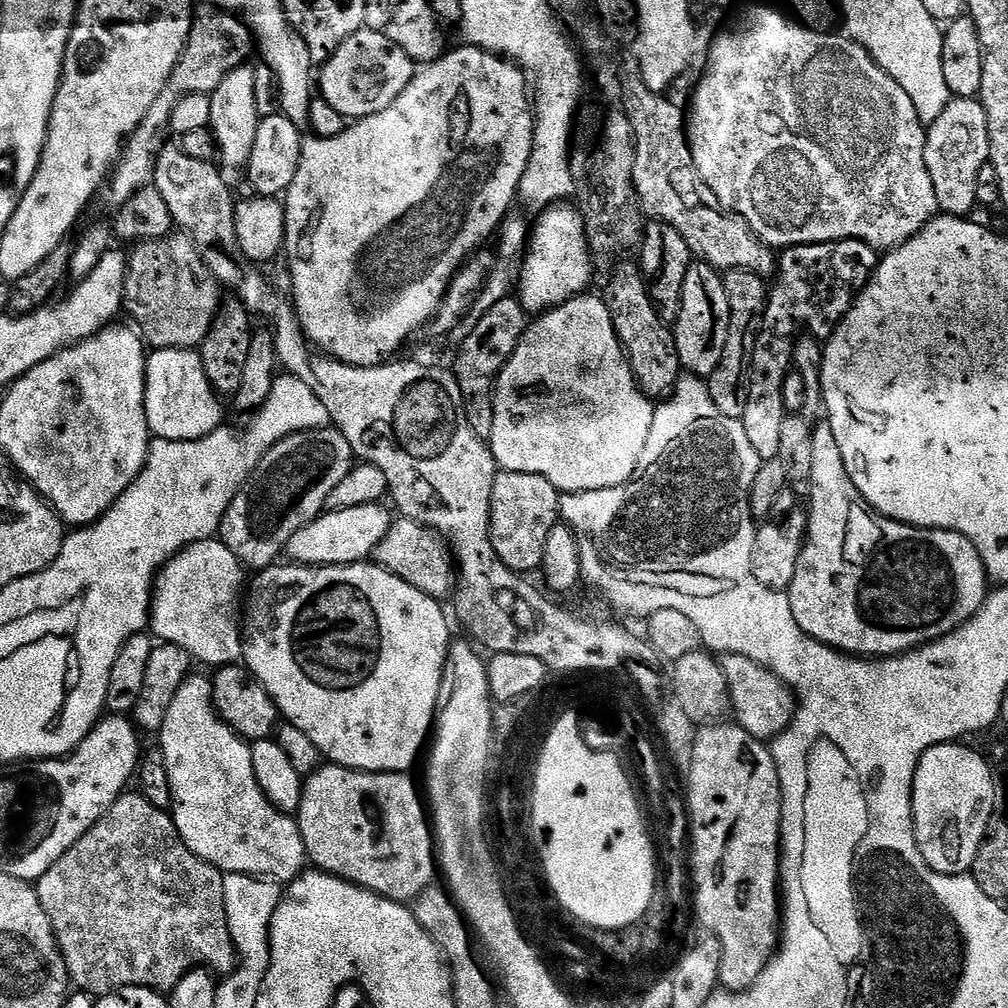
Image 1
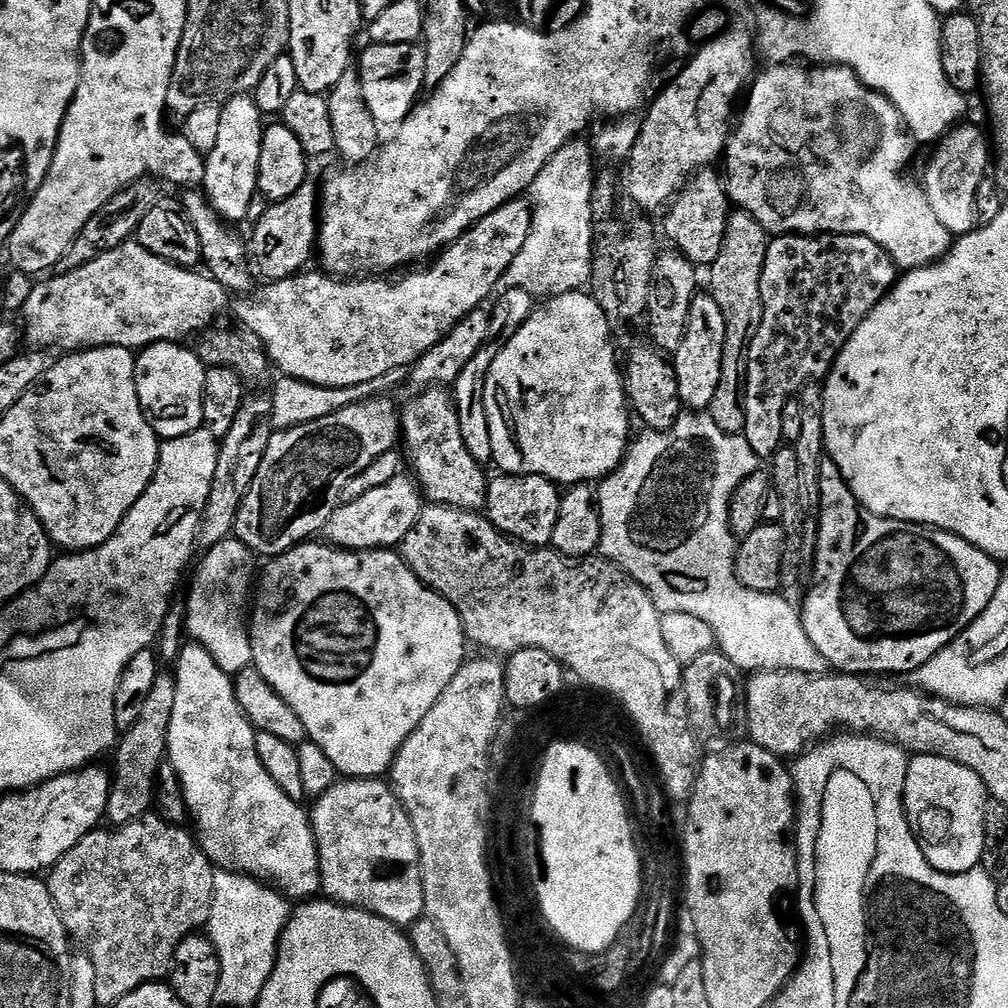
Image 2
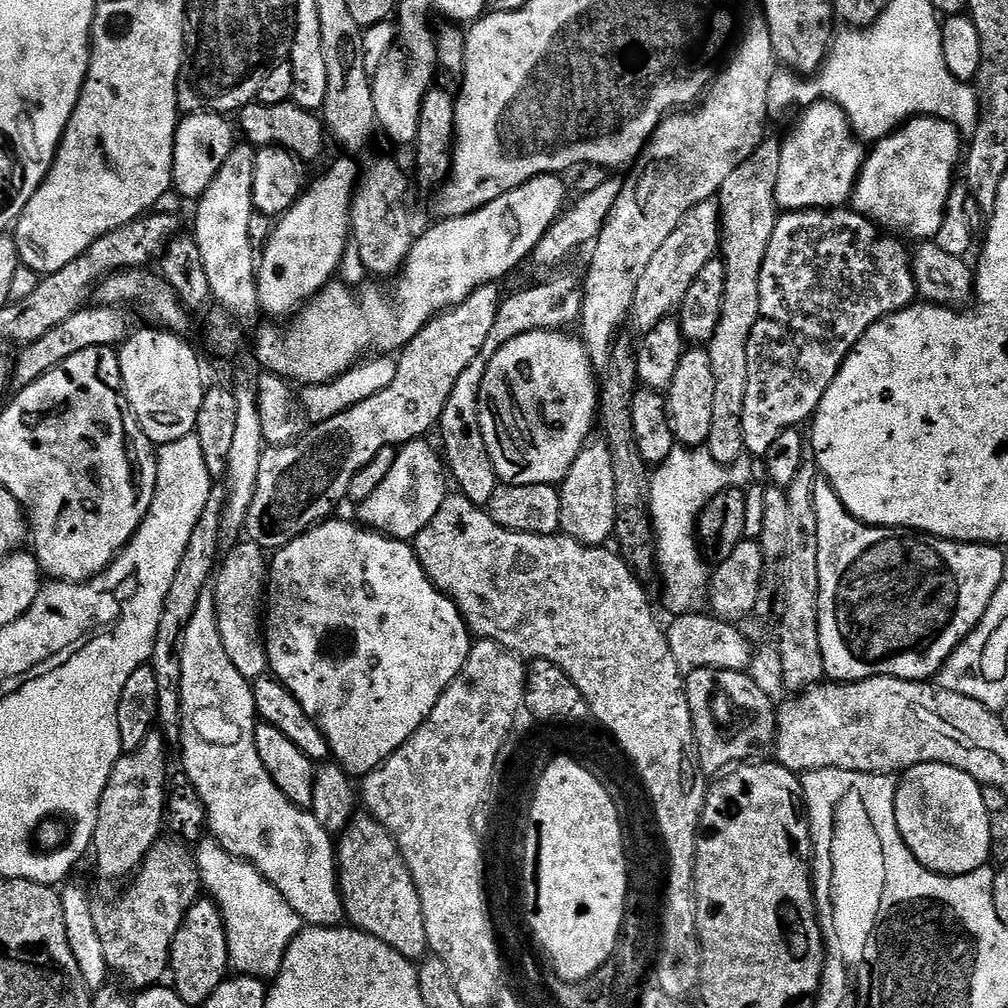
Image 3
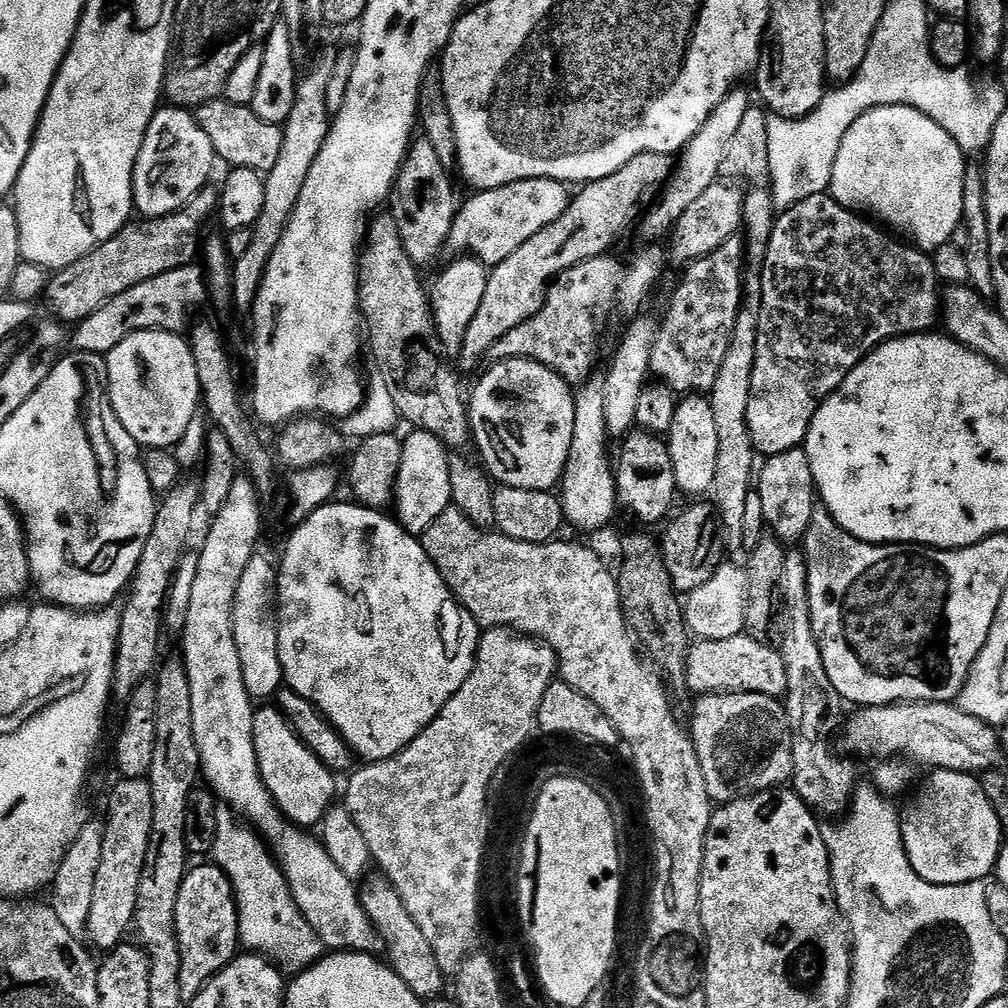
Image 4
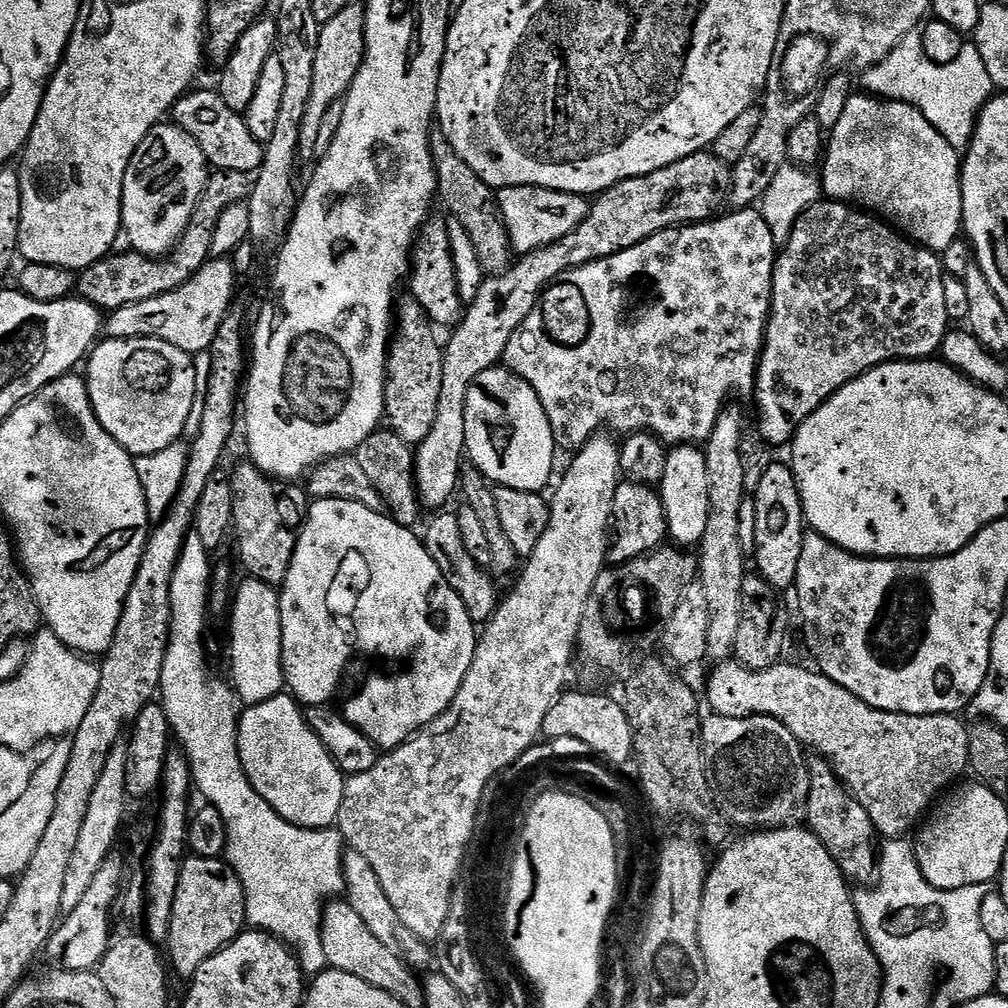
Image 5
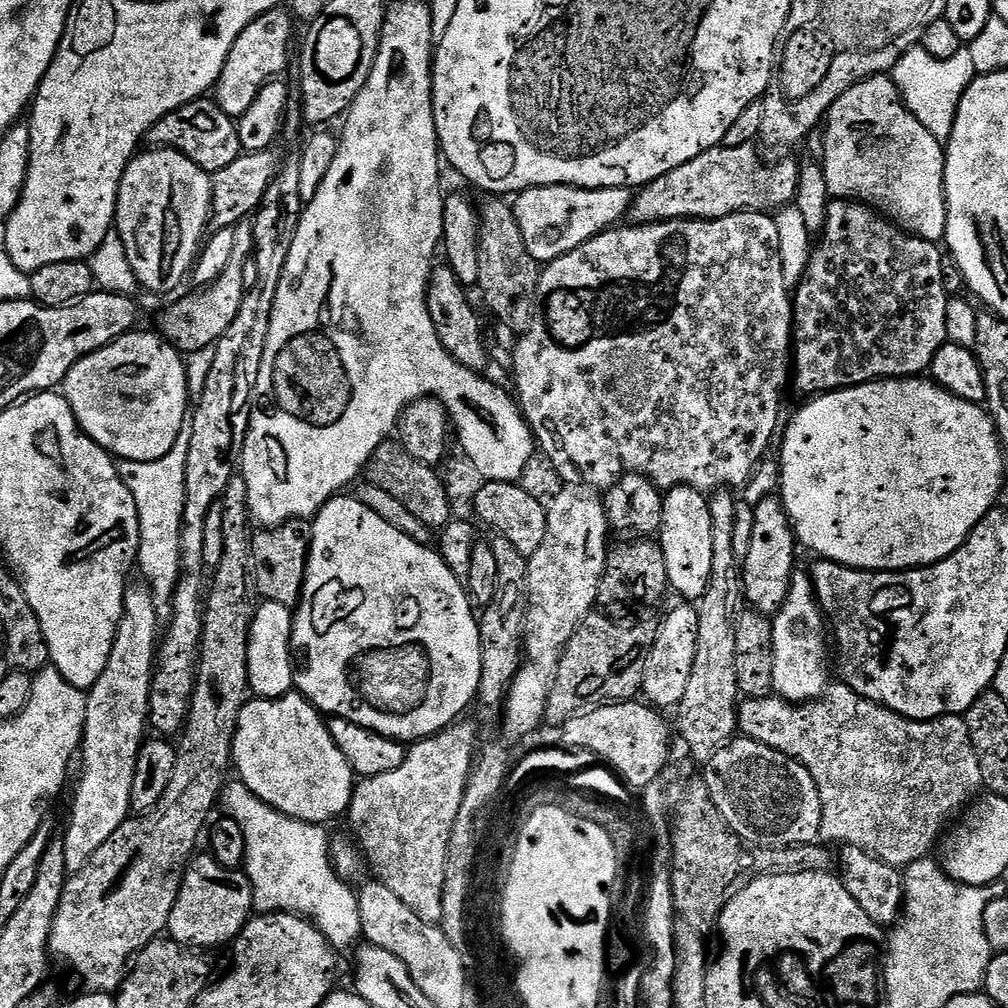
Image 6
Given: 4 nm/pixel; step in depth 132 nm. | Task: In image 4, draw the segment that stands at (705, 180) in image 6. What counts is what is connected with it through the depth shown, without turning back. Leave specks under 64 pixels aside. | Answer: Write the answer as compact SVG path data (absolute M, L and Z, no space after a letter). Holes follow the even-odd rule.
M643 152L638 154L638 158L630 158L622 170L583 185L577 191L580 193L577 196L575 193L569 199L568 209L556 221L538 230L534 238L522 242L522 246L518 246L518 250L514 250L506 262L495 264L488 273L482 304L478 306L478 312L466 329L466 338L462 338L458 353L461 366L468 372L474 371L480 356L481 360L487 357L498 338L538 314L544 305L544 297L557 276L596 256L611 253L615 249L612 247L615 246L616 239L632 223L632 227L637 223L645 207L644 199L656 187L659 189L667 185L673 172L673 161L662 154ZM419 430L403 437L404 453L394 487L395 519L411 536L423 537L426 529L453 503L450 484L450 452L434 434Z

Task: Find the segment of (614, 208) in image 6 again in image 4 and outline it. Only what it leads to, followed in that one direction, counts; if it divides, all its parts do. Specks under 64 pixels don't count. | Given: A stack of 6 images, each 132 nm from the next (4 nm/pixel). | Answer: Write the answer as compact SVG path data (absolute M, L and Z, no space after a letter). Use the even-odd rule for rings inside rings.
M534 178L507 184L501 188L477 191L459 205L456 221L448 235L448 244L456 244L457 253L471 254L486 266L506 262L522 242L534 238L538 230L550 226L568 209L570 192L558 180Z

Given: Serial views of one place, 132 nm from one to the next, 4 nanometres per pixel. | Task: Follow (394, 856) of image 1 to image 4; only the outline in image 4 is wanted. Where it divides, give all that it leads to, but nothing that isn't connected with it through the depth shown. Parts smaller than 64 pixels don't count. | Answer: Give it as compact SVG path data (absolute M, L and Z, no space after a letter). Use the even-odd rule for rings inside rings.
M383 874L375 875L369 875L363 881L364 888L362 884L359 889L360 901L382 941L383 951L388 951L387 963L396 971L398 978L402 978L402 982L406 982L406 986L410 986L410 990L421 1000L427 1002L443 997L446 973L438 966L438 958L434 958L434 950L426 934L422 934L418 922L406 910L402 898L392 888L392 883Z

